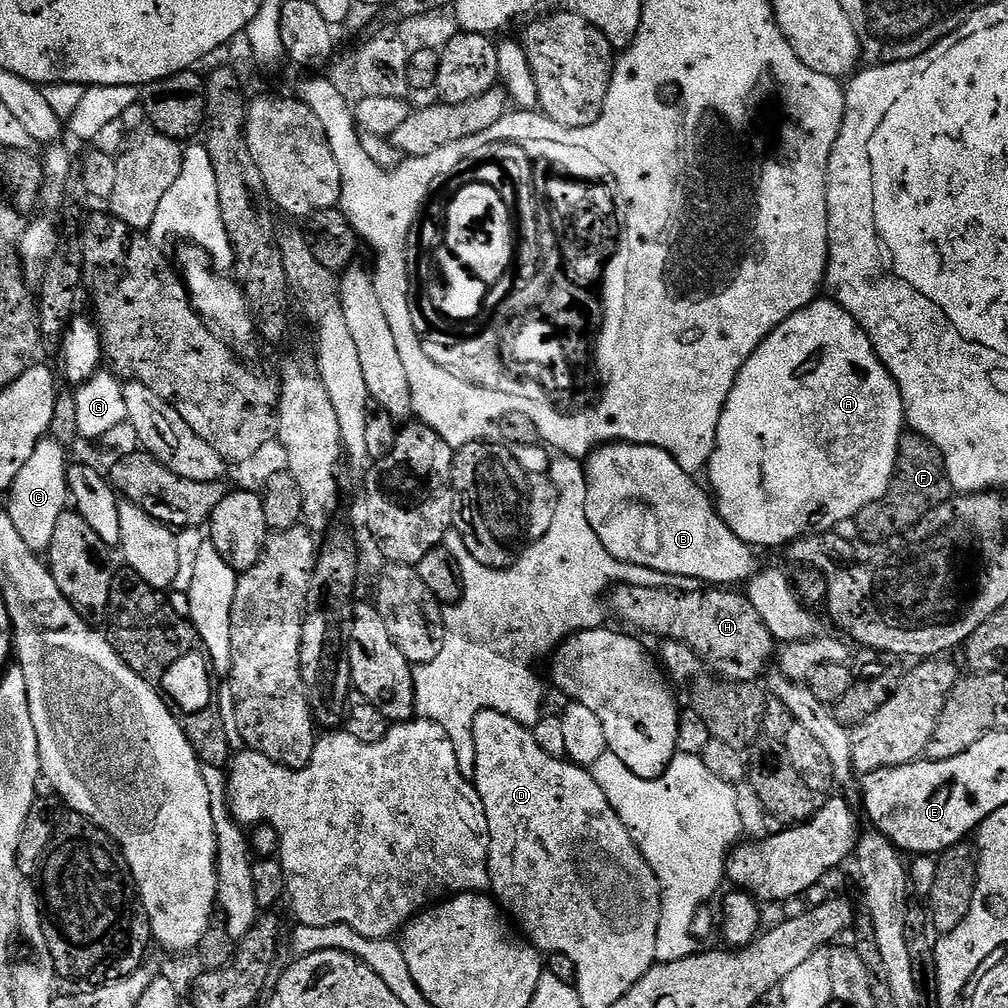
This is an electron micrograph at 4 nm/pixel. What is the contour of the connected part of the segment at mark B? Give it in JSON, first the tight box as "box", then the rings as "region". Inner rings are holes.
{"box":[584,442,758,586],"region":[[[613,442],[610,444],[602,444],[600,447],[595,448],[592,451],[592,455],[587,457],[584,464],[584,473],[586,474],[586,502],[584,503],[584,509],[586,510],[586,522],[590,522],[590,530],[594,530],[594,534],[598,534],[598,542],[602,542],[602,546],[606,546],[606,550],[614,558],[618,558],[622,562],[627,564],[633,564],[634,566],[642,566],[643,568],[649,568],[655,572],[661,572],[662,574],[670,574],[671,576],[681,576],[682,578],[694,578],[700,581],[704,586],[716,586],[719,580],[729,580],[729,585],[740,586],[745,582],[752,579],[758,571],[758,563],[756,564],[757,553],[753,551],[749,545],[744,544],[734,534],[734,530],[730,530],[730,526],[726,526],[726,522],[720,517],[720,512],[716,509],[713,497],[700,489],[700,484],[695,475],[681,468],[674,470],[673,465],[668,462],[664,462],[664,465],[659,468],[656,464],[644,465],[644,460],[661,460],[662,462],[668,460],[666,450],[658,450],[658,446],[646,446],[645,444],[622,444],[619,442]]]}

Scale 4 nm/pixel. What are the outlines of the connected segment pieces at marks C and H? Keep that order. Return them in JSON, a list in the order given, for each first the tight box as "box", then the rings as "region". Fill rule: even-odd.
[{"box":[6,438,70,554],"region":[[[45,438],[34,446],[34,454],[22,466],[18,478],[14,478],[12,487],[6,496],[8,513],[14,521],[18,534],[22,534],[26,546],[37,554],[47,553],[50,540],[54,535],[54,526],[70,504],[68,491],[68,469],[70,467],[69,454],[66,448],[57,440]]]},{"box":[610,584,778,684],"region":[[[618,584],[615,585],[611,589],[610,592],[610,608],[616,611],[616,616],[620,620],[625,620],[626,623],[629,624],[627,627],[629,629],[635,630],[637,633],[640,632],[649,632],[652,636],[660,636],[659,638],[663,638],[664,640],[677,640],[678,642],[682,642],[687,648],[693,648],[695,650],[697,656],[700,657],[701,661],[713,664],[714,667],[717,668],[719,675],[723,677],[725,680],[737,680],[738,682],[746,682],[747,684],[751,684],[753,682],[759,681],[761,678],[760,671],[763,670],[764,667],[767,666],[768,663],[773,663],[774,653],[777,651],[778,644],[777,641],[773,640],[772,635],[770,634],[770,630],[766,628],[762,618],[758,616],[758,610],[754,610],[754,606],[748,601],[747,595],[738,593],[736,590],[728,590],[732,592],[716,592],[720,590],[701,590],[698,592],[675,592],[672,588],[643,588],[642,586],[630,586],[628,584]]]}]

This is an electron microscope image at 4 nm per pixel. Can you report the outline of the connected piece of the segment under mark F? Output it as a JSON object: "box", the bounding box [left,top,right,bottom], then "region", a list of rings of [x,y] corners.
{"box":[855,431,954,544],"region":[[[905,431],[900,437],[898,454],[896,455],[896,472],[892,475],[892,485],[878,502],[870,502],[855,517],[859,539],[870,544],[882,544],[910,530],[915,524],[920,524],[930,510],[942,506],[942,502],[951,500],[954,489],[944,456],[938,446],[930,442],[921,432]]]}

